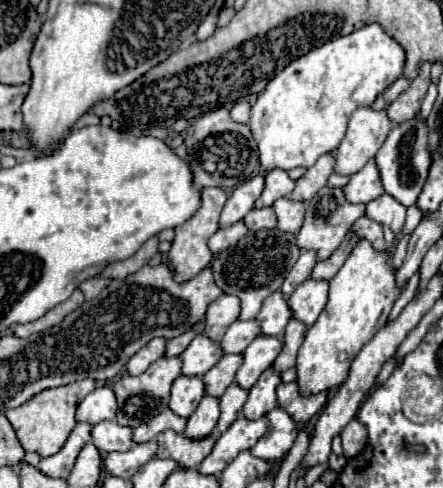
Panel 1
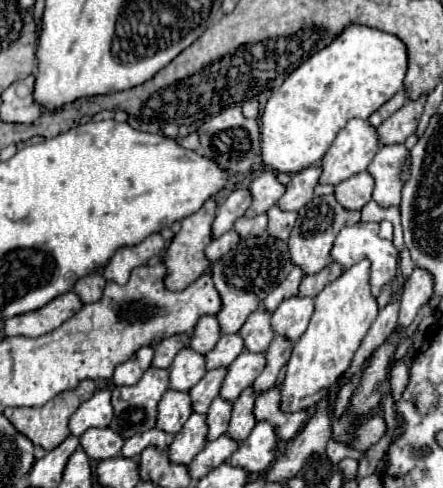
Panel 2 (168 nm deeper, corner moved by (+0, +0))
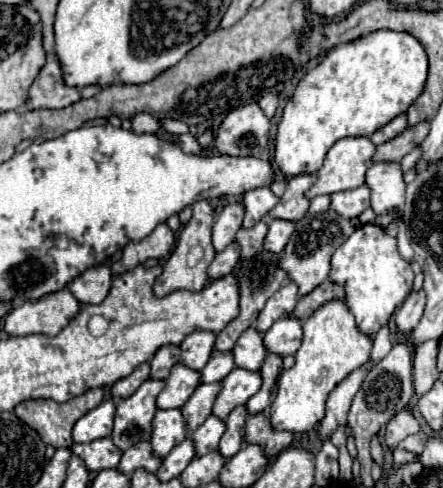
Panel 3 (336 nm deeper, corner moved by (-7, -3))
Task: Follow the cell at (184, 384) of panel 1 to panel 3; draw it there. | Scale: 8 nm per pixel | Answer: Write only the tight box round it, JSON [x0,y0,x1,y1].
[152,410,188,458]

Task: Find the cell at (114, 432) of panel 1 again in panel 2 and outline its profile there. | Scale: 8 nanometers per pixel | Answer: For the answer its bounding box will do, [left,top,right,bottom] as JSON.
[81,427,123,459]

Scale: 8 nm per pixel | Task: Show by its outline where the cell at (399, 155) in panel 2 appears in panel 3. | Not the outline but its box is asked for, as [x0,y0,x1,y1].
[366,162,404,214]

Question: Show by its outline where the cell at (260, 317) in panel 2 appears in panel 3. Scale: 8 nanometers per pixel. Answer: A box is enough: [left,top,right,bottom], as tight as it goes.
[232,328,266,372]

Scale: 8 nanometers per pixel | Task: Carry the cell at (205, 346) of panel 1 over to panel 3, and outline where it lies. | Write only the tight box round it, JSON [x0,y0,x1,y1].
[156,364,200,410]

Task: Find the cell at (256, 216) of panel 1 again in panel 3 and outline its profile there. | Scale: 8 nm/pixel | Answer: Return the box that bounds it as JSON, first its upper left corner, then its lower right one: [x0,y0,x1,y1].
[236,222,268,260]

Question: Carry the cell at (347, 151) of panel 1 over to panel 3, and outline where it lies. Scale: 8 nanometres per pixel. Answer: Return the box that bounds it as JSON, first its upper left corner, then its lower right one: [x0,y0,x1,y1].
[304,138,376,198]

